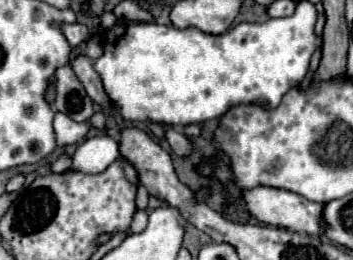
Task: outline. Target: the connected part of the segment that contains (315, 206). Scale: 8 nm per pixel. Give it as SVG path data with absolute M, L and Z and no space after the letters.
M255 187L255 189L245 189L241 191L241 199L247 207L247 211L257 217L261 223L267 225L275 225L275 227L283 227L283 229L291 229L297 233L311 233L311 235L323 235L323 221L321 221L321 211L323 205L321 203L313 203L307 201L305 197L285 191L285 189L275 189L275 187Z

